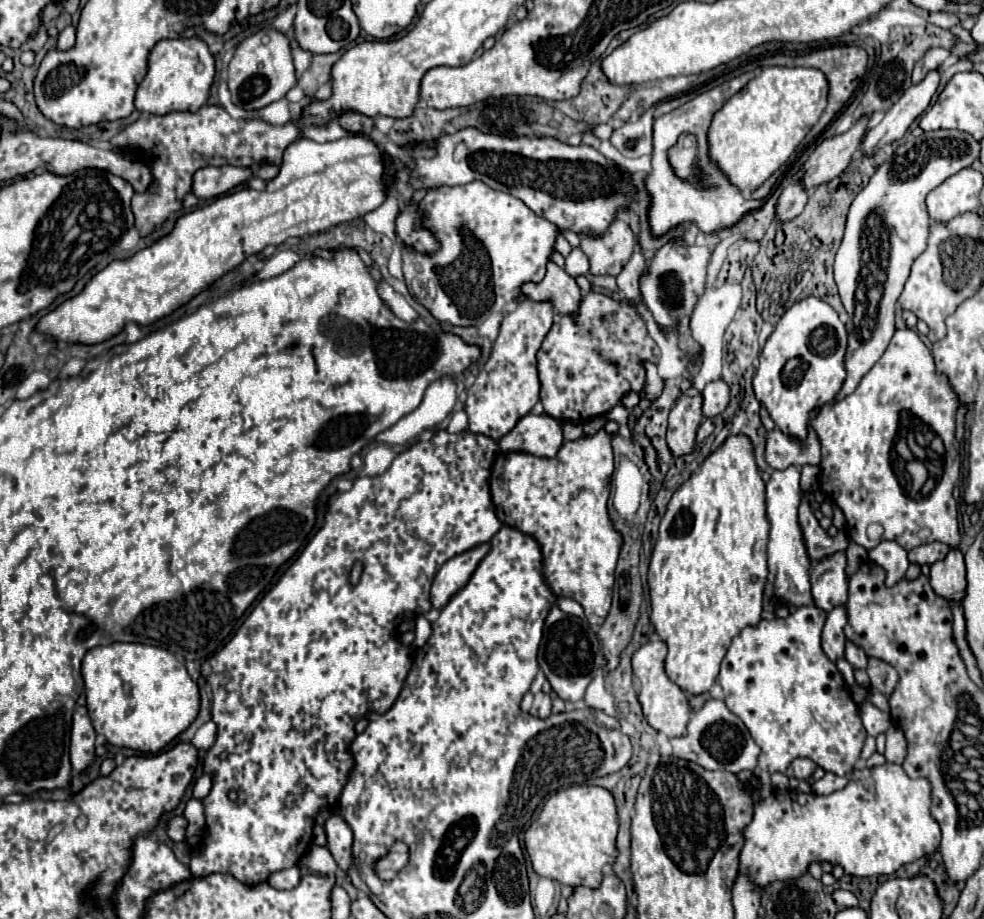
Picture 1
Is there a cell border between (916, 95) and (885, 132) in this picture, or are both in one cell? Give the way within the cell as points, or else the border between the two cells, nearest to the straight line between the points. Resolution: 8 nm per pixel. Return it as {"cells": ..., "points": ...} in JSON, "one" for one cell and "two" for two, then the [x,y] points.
{"cells":"one","points":[[895,112],[882,129]]}

